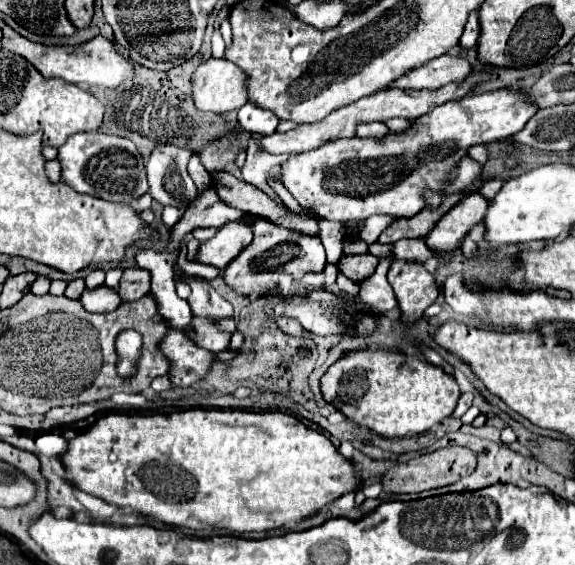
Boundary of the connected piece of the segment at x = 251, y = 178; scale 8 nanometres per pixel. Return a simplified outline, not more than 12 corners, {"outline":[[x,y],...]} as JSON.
{"outline":[[250,138],[243,180],[276,203],[280,197],[268,185],[268,174],[279,174],[287,154],[260,150]]}

